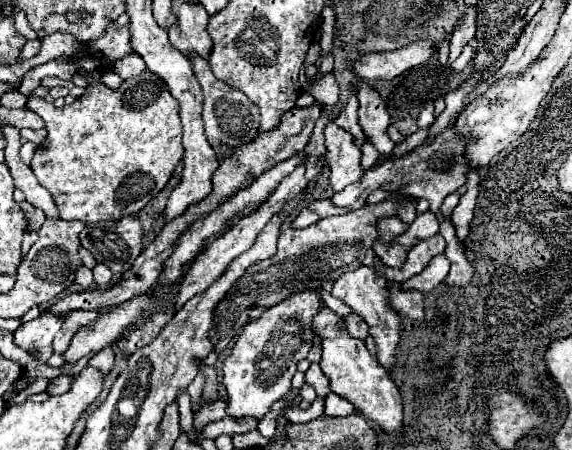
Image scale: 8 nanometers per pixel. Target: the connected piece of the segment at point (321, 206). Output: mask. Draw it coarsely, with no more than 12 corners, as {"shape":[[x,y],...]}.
{"shape":[[316,200],[310,210],[320,218],[348,214],[350,210],[334,206],[330,200]]}

